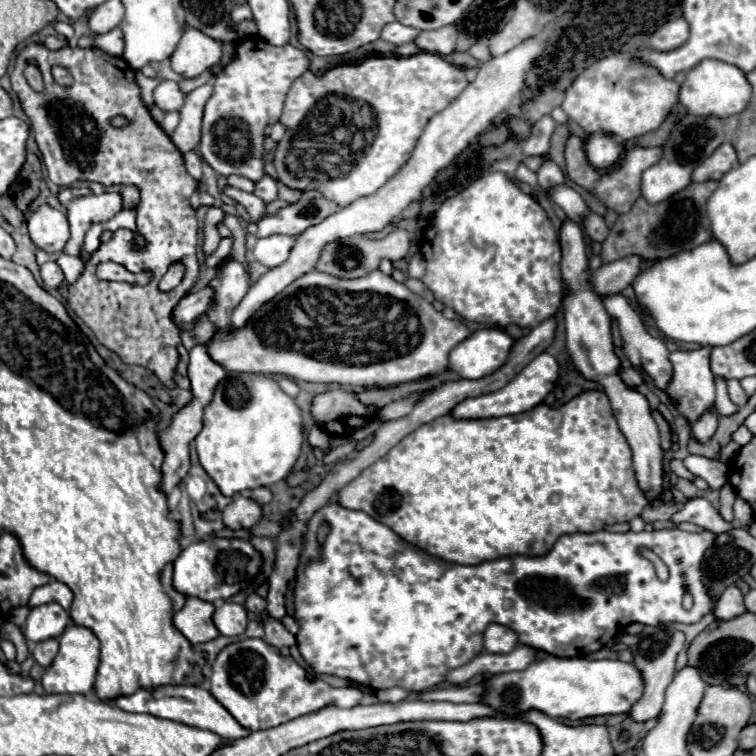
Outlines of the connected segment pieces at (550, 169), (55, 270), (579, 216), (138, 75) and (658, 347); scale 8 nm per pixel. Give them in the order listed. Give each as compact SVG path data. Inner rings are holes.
M548 158L540 168L538 168L538 184L542 188L552 188L556 184L564 184L564 174L562 170Z
M46 262L40 266L40 276L48 288L58 288L64 282L64 274L56 262Z
M548 190L548 196L560 208L564 208L564 212L568 214L568 218L574 220L574 222L582 222L584 216L590 214L590 210L586 208L582 196L576 190Z
M139 70L135 72L135 80L141 89L141 98L146 107L151 107L154 104L153 91L154 91L154 80L144 76Z
M622 294L606 296L602 302L604 302L604 308L608 310L608 314L618 322L620 334L622 334L622 338L624 338L624 348L622 348L622 350L624 350L624 356L630 360L632 366L642 368L646 374L650 374L650 376L654 378L654 382L656 382L658 388L666 390L666 384L668 384L670 378L672 378L672 366L670 366L670 362L668 362L668 348L666 348L666 344L664 344L660 338L652 338L652 336L646 332L642 320L640 320L640 316L638 316L638 312L630 306L628 298L624 298Z

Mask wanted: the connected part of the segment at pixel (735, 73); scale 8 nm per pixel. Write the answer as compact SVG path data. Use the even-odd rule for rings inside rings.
M702 60L700 64L696 64L696 68L690 68L680 88L680 102L694 116L736 116L746 110L750 98L752 86L746 80L746 74L732 64L724 64L722 60Z

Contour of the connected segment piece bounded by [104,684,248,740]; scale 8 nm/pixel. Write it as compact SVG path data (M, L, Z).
M178 684L178 686L158 686L152 690L140 688L134 694L128 696L116 696L112 700L104 700L120 710L126 712L140 712L140 714L152 714L156 718L166 718L166 720L174 720L174 722L182 722L194 728L202 728L202 730L210 730L216 732L218 736L222 736L224 740L236 740L242 736L248 736L248 730L244 726L240 726L232 714L204 688L200 686L188 686L188 684Z

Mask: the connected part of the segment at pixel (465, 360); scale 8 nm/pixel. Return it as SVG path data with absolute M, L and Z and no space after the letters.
M482 328L452 348L448 360L450 370L460 378L478 380L498 370L512 348L514 340L498 328Z

